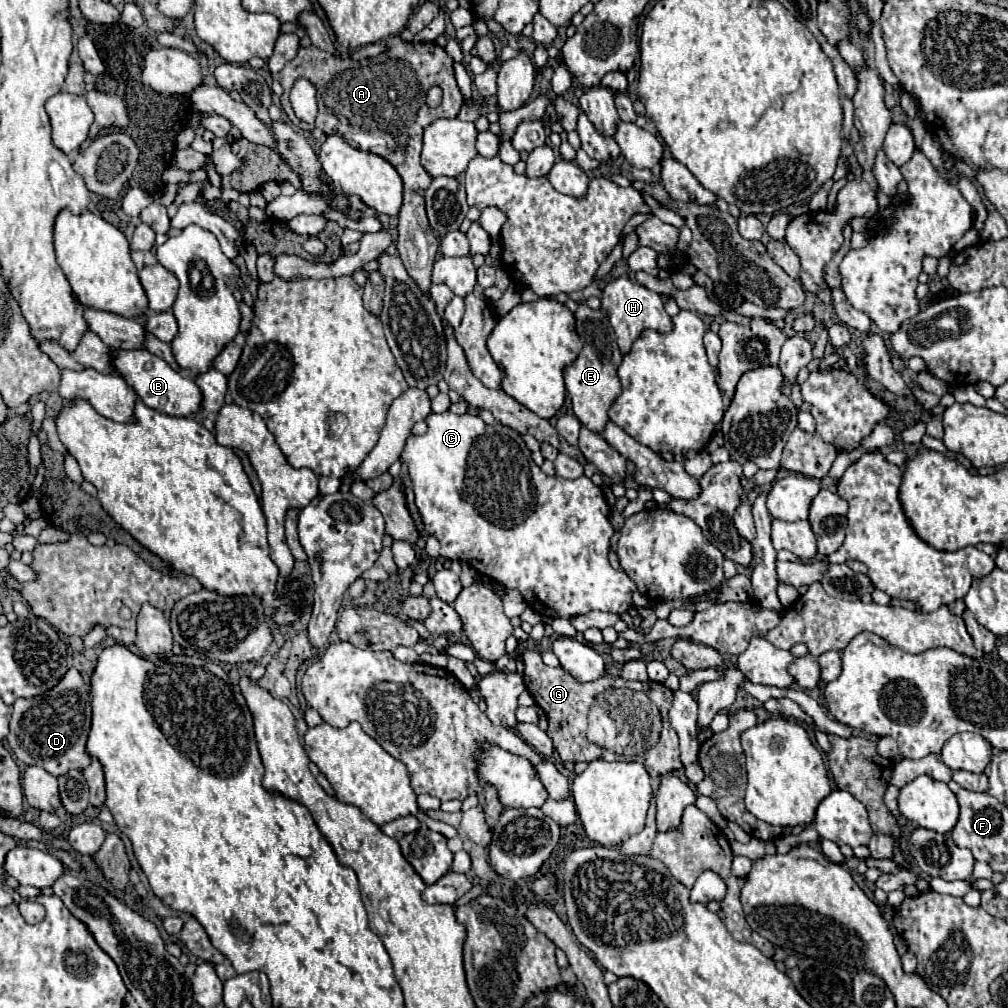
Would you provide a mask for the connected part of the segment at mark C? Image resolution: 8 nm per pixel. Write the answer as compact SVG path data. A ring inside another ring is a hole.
M451 411L445 413L431 413L427 419L429 431L421 437L409 437L405 443L405 449L401 453L401 463L407 465L409 477L411 477L411 485L413 485L413 493L415 493L415 505L419 509L421 521L425 531L435 537L441 543L441 557L449 559L449 561L463 561L467 565L471 565L473 569L477 569L481 575L487 575L495 581L499 581L505 589L517 589L525 603L535 609L539 615L543 617L563 617L563 619L571 619L589 611L607 611L607 613L625 613L633 601L633 591L637 591L637 585L629 579L629 575L625 575L623 571L615 571L607 559L609 555L609 541L613 537L613 527L609 523L609 505L607 499L601 491L601 487L593 485L591 479L587 477L579 477L579 479L561 479L559 475L549 477L545 473L541 473L533 461L531 461L531 451L525 447L521 435L505 425L487 425L483 423L481 417L463 413L463 415L455 415Z

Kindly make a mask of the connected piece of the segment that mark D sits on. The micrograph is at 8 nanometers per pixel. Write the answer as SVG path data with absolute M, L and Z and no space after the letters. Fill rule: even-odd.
M75 667L63 675L63 679L43 695L31 699L17 699L13 703L13 715L9 721L9 747L15 757L25 765L45 767L51 775L59 777L69 769L85 769L91 757L85 751L85 743L91 727L91 695L81 673Z

